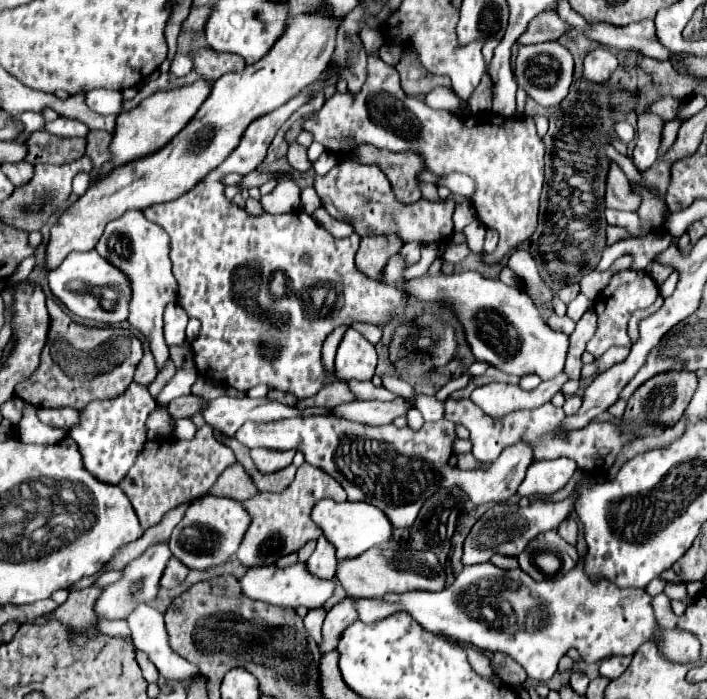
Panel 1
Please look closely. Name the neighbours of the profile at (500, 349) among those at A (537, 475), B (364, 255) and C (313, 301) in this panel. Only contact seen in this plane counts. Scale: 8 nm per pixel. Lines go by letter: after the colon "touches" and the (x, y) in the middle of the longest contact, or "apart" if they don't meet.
A: apart
B: touches (385, 263)
C: touches (385, 283)

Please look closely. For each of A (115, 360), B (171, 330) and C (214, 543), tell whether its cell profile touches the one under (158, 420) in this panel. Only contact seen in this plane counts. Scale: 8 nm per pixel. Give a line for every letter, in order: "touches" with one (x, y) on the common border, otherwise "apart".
A: apart
B: apart
C: apart

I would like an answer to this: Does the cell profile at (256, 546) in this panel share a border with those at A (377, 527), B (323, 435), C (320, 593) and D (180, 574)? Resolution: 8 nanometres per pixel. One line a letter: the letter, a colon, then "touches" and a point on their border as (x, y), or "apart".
A: touches (314, 505)
B: touches (330, 475)
C: touches (261, 565)
D: apart

